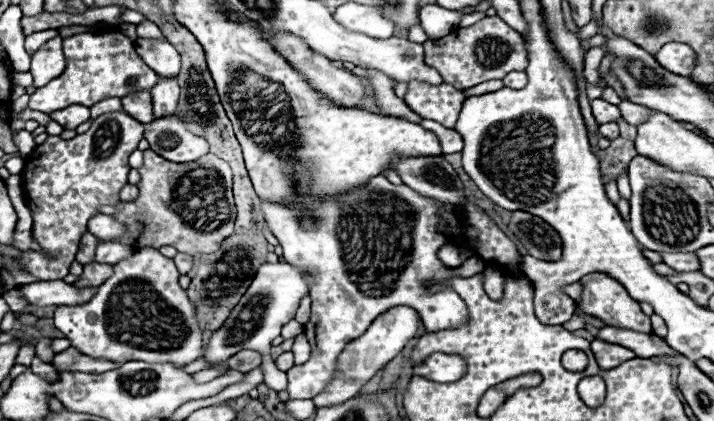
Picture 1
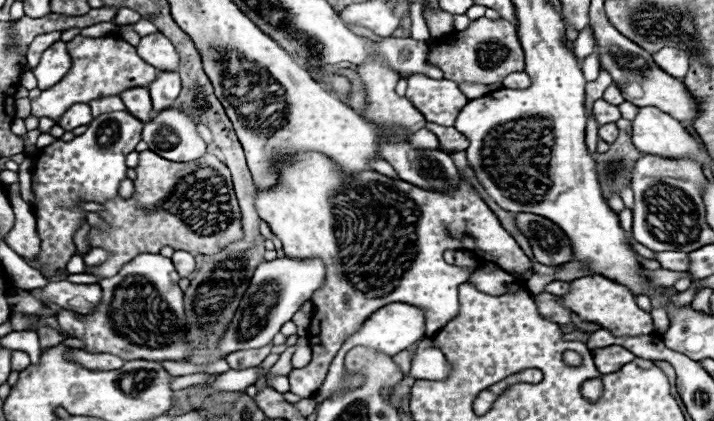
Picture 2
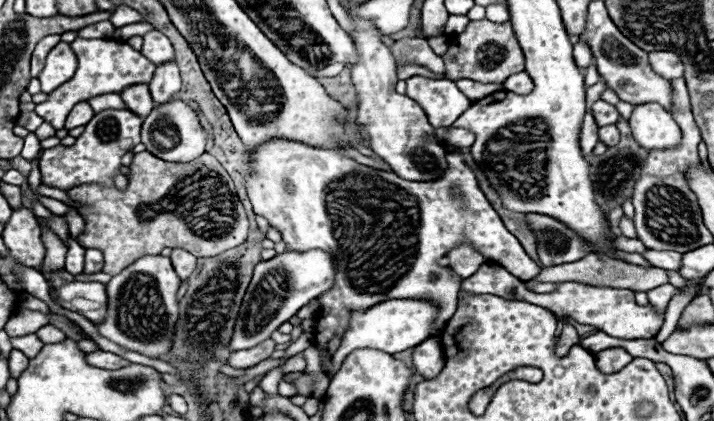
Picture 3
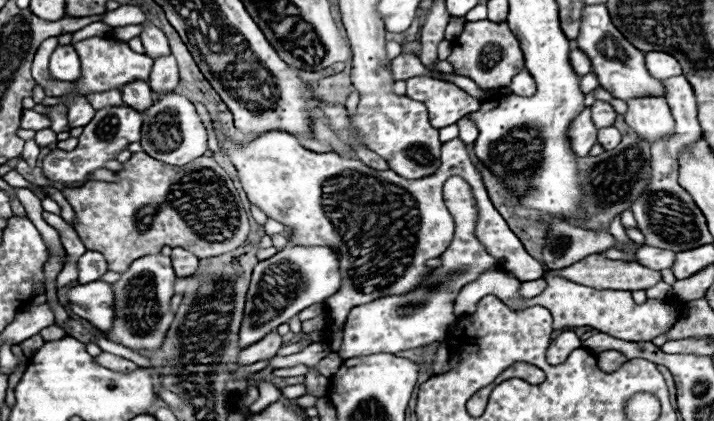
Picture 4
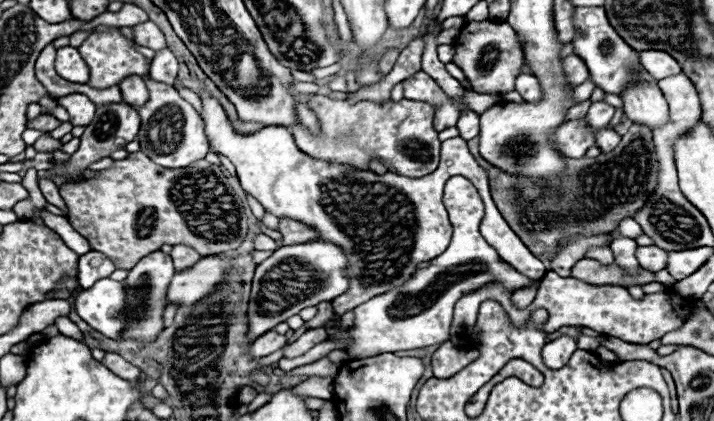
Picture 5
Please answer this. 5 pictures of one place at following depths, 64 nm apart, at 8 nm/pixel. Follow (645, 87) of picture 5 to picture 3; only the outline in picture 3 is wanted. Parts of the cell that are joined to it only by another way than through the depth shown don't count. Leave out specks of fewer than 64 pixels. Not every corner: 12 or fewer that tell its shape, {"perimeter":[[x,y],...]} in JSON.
{"perimeter":[[660,104],[634,106],[634,140],[652,150],[678,148],[680,126]]}

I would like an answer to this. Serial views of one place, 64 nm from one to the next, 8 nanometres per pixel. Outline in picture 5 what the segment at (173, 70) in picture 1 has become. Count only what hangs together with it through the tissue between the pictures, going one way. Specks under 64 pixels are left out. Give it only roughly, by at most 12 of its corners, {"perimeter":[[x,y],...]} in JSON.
{"perimeter":[[150,20],[134,26],[134,40],[154,52],[166,48],[166,38]]}

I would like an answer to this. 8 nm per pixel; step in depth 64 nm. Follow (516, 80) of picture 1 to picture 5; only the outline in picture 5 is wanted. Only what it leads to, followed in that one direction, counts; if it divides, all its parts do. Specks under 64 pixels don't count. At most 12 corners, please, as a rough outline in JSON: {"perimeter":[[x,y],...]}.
{"perimeter":[[532,74],[516,78],[524,100],[540,100],[540,84]]}

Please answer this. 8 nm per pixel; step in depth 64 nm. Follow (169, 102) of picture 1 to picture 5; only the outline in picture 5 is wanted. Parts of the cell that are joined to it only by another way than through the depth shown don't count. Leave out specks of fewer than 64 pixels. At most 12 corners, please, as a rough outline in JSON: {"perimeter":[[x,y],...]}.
{"perimeter":[[170,50],[156,52],[150,78],[174,86],[178,60]]}

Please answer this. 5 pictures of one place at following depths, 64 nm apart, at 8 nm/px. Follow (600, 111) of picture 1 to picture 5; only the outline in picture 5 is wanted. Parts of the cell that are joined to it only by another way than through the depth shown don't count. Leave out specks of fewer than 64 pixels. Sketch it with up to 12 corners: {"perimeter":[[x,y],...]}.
{"perimeter":[[592,102],[586,118],[600,130],[610,124],[616,108]]}

